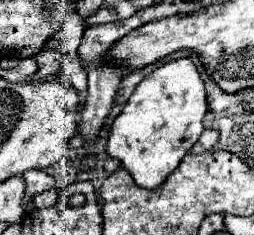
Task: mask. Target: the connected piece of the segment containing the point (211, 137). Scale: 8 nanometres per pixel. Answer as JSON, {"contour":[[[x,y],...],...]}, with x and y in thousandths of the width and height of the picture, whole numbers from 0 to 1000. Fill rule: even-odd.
{"contour":[[[811,545],[811,553],[795,562],[795,579],[780,587],[780,604],[756,621],[756,647],[803,647],[803,638],[827,638],[827,630],[843,630],[850,604],[858,604],[858,553]]]}

